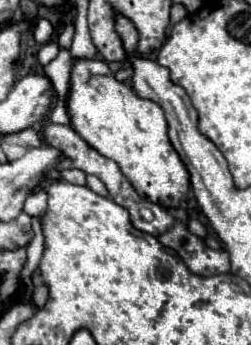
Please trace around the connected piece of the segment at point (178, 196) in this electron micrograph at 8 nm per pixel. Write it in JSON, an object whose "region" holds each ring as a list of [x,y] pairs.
{"region":[[[74,59],[68,113],[72,129],[92,149],[116,161],[138,195],[166,209],[174,209],[186,199],[190,173],[166,135],[168,125],[162,107],[150,99],[140,99],[132,89],[116,81],[104,61]]]}

